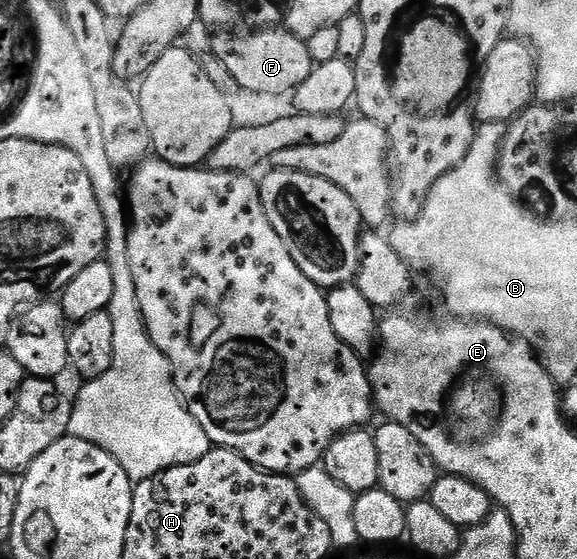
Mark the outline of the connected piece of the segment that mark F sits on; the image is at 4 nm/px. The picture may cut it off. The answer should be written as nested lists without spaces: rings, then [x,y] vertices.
[[[260,28],[255,32],[232,32],[216,42],[219,65],[229,70],[237,87],[250,92],[282,92],[292,94],[314,65],[305,39],[294,36],[287,28]]]

